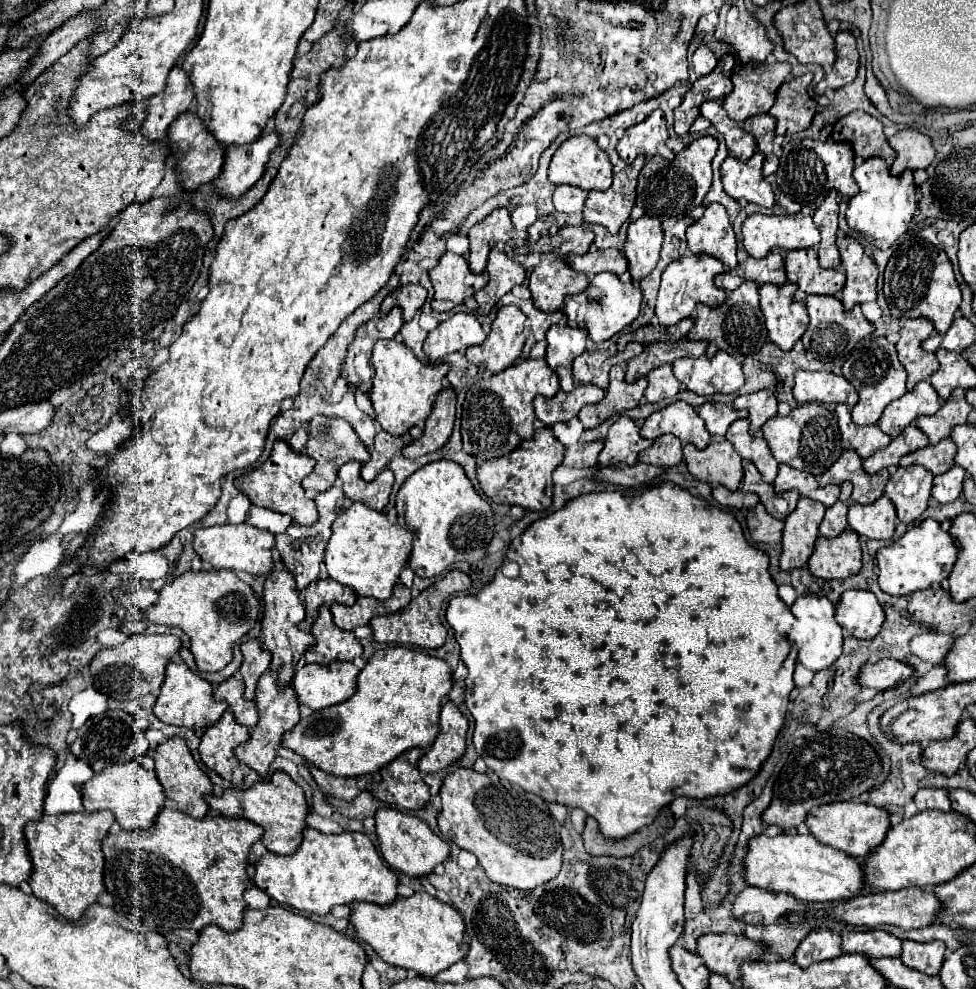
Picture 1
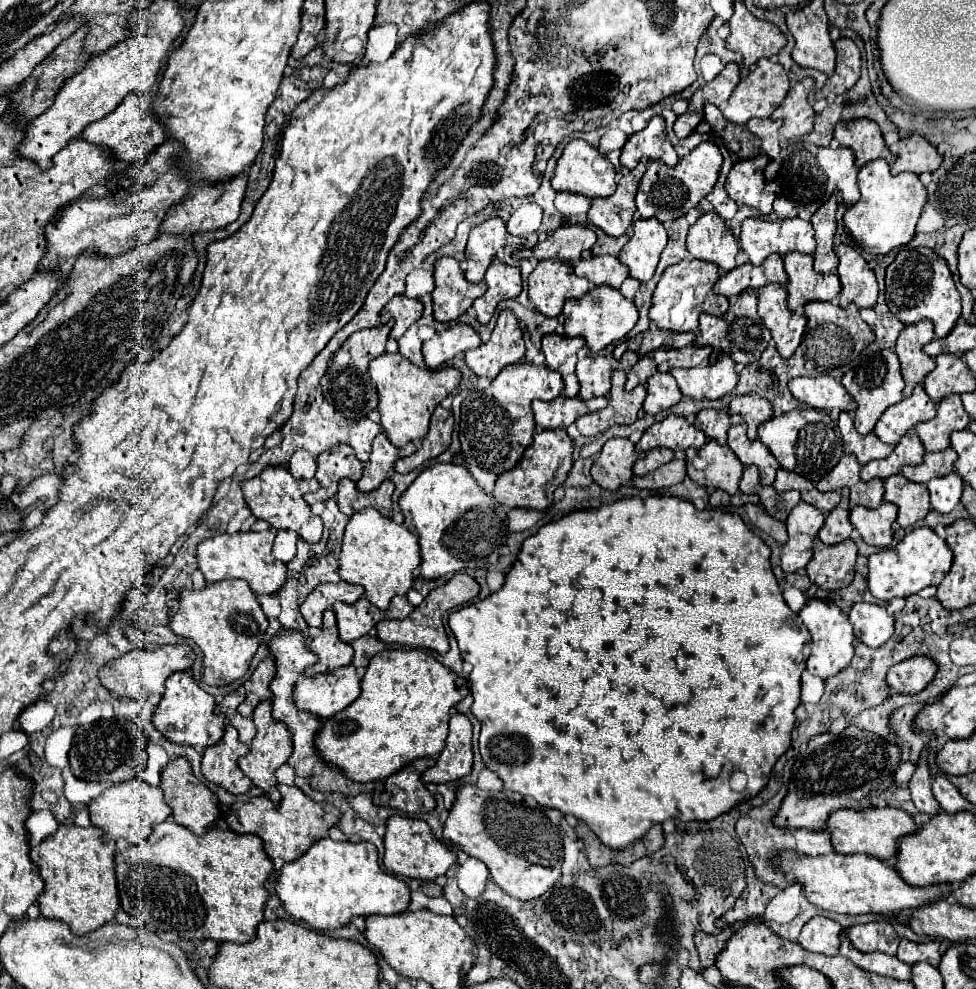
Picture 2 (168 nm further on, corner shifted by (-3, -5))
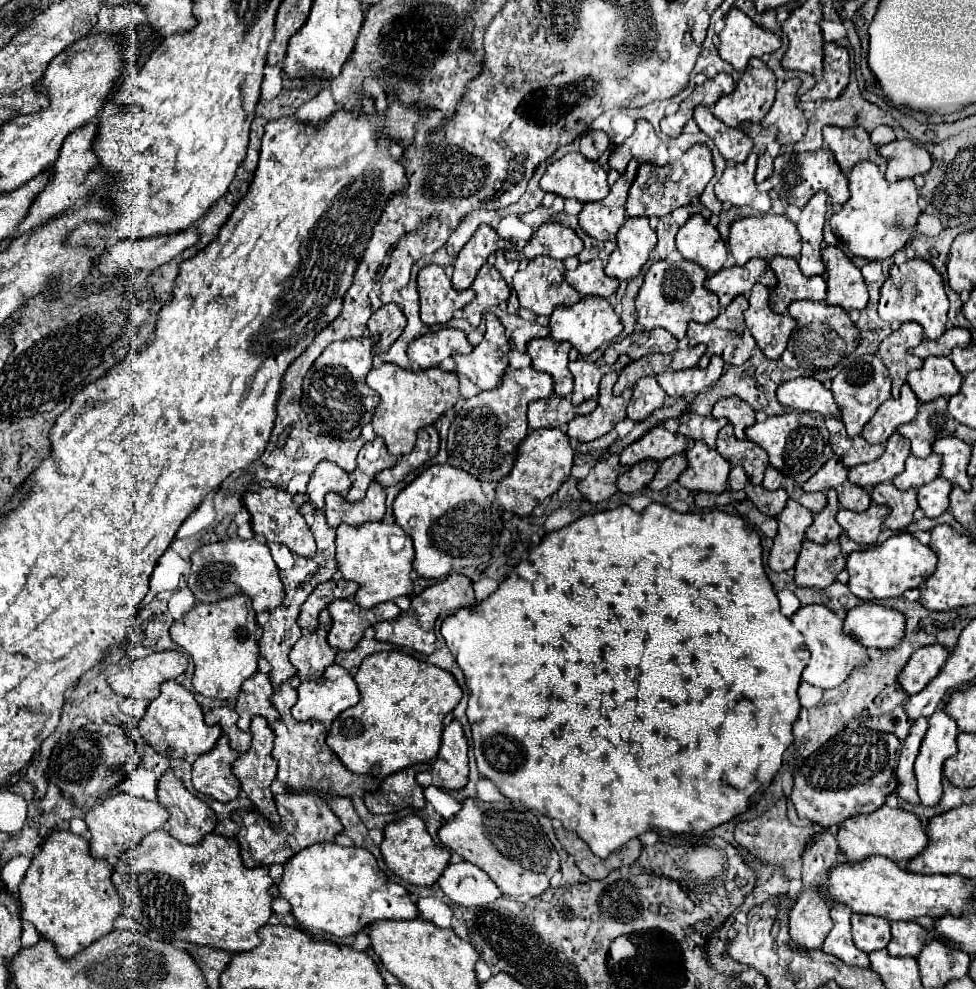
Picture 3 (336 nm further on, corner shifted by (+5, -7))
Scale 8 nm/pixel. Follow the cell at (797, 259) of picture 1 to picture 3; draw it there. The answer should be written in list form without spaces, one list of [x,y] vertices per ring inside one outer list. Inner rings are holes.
[[[775,256],[771,260],[771,268],[777,276],[777,286],[769,296],[769,304],[773,312],[785,312],[787,306],[795,300],[825,300],[825,280],[823,276],[807,278],[801,274],[797,260]]]

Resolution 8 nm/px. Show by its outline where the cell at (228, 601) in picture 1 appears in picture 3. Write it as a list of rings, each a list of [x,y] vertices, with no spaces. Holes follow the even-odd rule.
[[[237,594],[235,598],[227,598],[221,602],[197,604],[189,614],[185,614],[183,620],[177,620],[171,626],[171,638],[193,658],[193,664],[195,664],[193,688],[207,698],[227,700],[231,696],[237,696],[241,692],[243,680],[251,678],[257,672],[257,660],[259,660],[257,622],[255,622],[255,612],[251,608],[251,600],[247,596]]]

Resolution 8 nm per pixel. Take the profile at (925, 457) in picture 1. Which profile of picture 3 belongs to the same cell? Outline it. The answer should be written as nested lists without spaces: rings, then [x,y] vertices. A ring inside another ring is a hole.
[[[931,454],[929,458],[915,458],[909,456],[905,460],[905,470],[893,478],[893,484],[899,490],[909,490],[909,488],[921,488],[923,484],[931,482],[939,474],[941,458],[939,454]]]

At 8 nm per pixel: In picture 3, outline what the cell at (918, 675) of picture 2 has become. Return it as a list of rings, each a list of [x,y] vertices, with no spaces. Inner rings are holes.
[[[929,644],[919,648],[913,656],[911,662],[903,668],[899,674],[899,684],[907,694],[917,694],[921,692],[941,670],[949,656],[949,650],[941,644]]]

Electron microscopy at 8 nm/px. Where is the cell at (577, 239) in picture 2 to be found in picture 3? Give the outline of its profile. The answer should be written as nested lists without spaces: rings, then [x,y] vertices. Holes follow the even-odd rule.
[[[545,222],[539,226],[527,246],[521,250],[521,256],[531,260],[535,256],[547,254],[557,260],[565,260],[567,256],[577,256],[583,250],[581,238],[575,234],[575,230],[561,226],[557,222]]]

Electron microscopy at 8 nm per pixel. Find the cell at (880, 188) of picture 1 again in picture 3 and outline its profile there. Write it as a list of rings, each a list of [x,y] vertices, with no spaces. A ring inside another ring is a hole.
[[[859,162],[849,172],[849,192],[851,198],[835,212],[829,220],[831,230],[843,240],[853,256],[861,256],[867,260],[885,260],[893,256],[897,250],[905,248],[911,240],[917,218],[921,214],[917,204],[917,188],[913,180],[903,178],[901,182],[889,184],[883,172],[871,162]]]

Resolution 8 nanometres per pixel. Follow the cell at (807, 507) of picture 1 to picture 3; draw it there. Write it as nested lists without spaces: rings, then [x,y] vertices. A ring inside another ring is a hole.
[[[789,498],[787,506],[783,508],[781,514],[775,516],[775,520],[779,524],[779,532],[773,538],[769,568],[773,572],[785,572],[785,570],[791,570],[797,562],[805,530],[813,522],[813,512]]]

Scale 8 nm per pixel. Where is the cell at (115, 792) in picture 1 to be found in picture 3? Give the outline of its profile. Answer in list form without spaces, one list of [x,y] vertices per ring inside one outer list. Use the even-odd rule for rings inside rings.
[[[117,794],[103,798],[95,808],[91,808],[85,816],[85,822],[91,832],[91,856],[93,860],[107,860],[113,870],[119,862],[118,856],[123,852],[135,848],[141,844],[143,836],[147,836],[153,830],[163,828],[163,824],[169,820],[169,812],[159,802],[147,802],[129,794]]]

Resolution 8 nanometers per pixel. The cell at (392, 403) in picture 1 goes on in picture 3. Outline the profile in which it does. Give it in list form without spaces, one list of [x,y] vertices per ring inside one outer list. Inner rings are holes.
[[[381,364],[367,374],[367,386],[379,394],[379,404],[373,412],[371,426],[375,434],[385,440],[385,446],[393,456],[409,454],[415,446],[417,430],[435,424],[437,418],[453,408],[455,402],[461,398],[457,374],[445,372],[441,368],[413,372],[391,364]]]

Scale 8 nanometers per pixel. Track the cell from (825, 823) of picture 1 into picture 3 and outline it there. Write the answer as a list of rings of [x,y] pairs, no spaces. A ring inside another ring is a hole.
[[[881,806],[879,810],[871,814],[859,814],[839,824],[839,848],[847,856],[849,862],[861,862],[869,856],[885,856],[897,862],[899,866],[907,866],[919,852],[927,846],[927,832],[923,828],[923,822],[905,810],[895,810],[889,806]]]

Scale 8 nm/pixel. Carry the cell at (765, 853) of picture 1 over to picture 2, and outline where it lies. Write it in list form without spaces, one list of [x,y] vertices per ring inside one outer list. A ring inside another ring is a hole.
[[[783,850],[773,856],[771,864],[785,876],[795,876],[795,882],[803,886],[803,892],[813,906],[841,914],[899,914],[901,910],[915,910],[929,904],[947,890],[947,886],[913,888],[899,878],[893,866],[867,854],[845,856],[829,852],[823,856],[805,856],[793,850]]]

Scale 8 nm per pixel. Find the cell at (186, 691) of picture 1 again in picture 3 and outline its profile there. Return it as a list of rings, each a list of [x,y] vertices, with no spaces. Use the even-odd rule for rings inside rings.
[[[175,680],[161,684],[161,694],[147,706],[147,714],[139,722],[139,734],[147,744],[165,758],[187,758],[209,752],[221,736],[219,726],[207,726],[203,710],[197,704],[193,692],[177,684]]]

